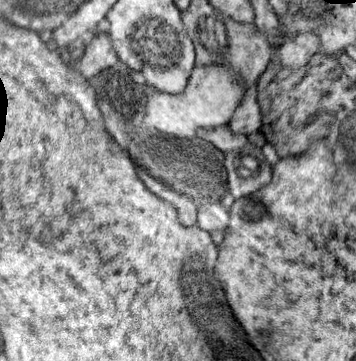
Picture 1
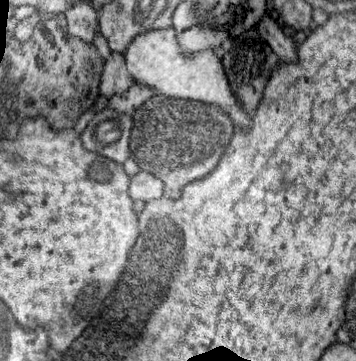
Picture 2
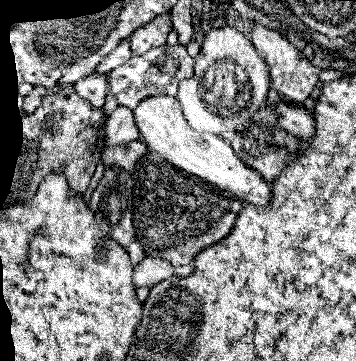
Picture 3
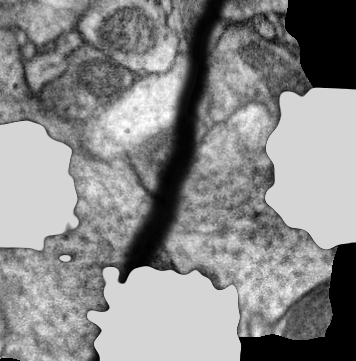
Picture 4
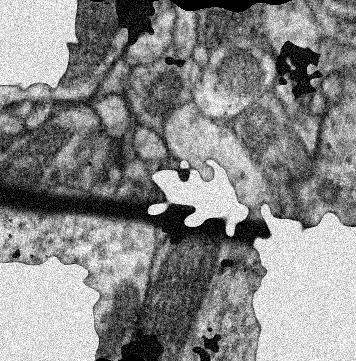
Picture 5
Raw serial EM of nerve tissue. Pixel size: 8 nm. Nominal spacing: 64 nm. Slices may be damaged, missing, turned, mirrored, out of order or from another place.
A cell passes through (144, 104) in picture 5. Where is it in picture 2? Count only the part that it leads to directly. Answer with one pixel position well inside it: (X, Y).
(148, 9)

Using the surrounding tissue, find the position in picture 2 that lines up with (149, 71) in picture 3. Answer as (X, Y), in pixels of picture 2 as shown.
(137, 10)

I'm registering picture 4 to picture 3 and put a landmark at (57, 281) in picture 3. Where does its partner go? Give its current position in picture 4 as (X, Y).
(251, 200)

